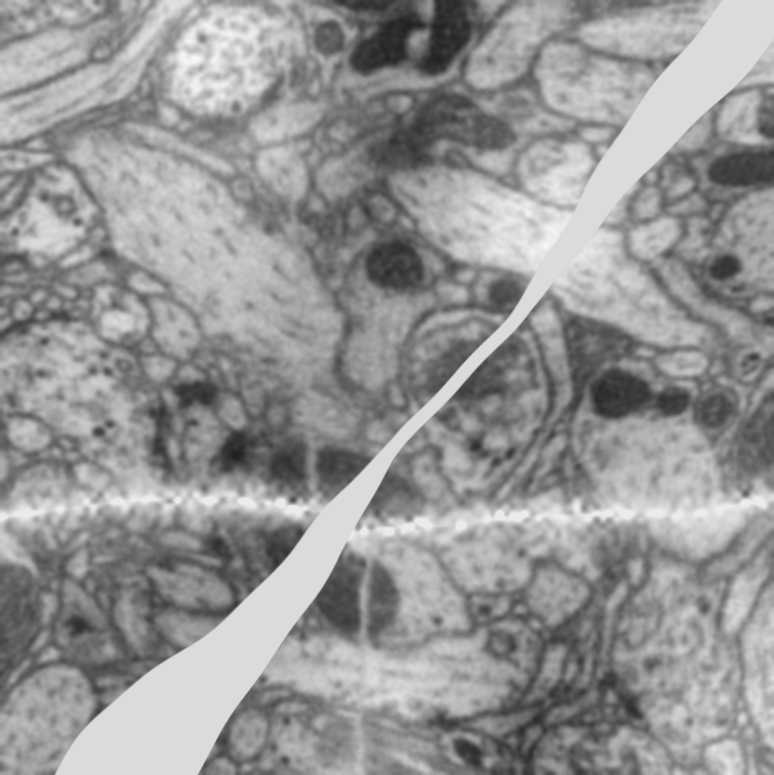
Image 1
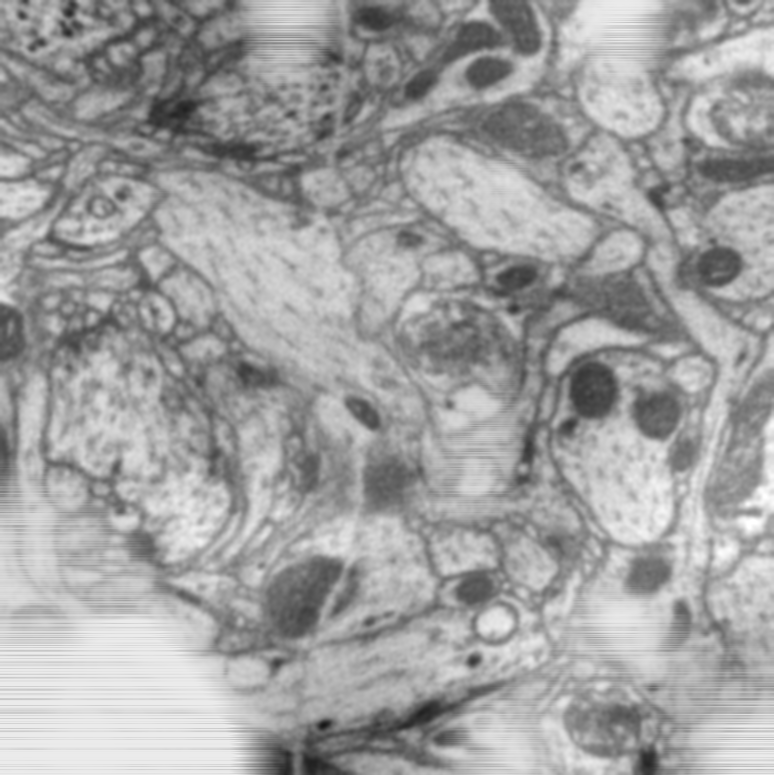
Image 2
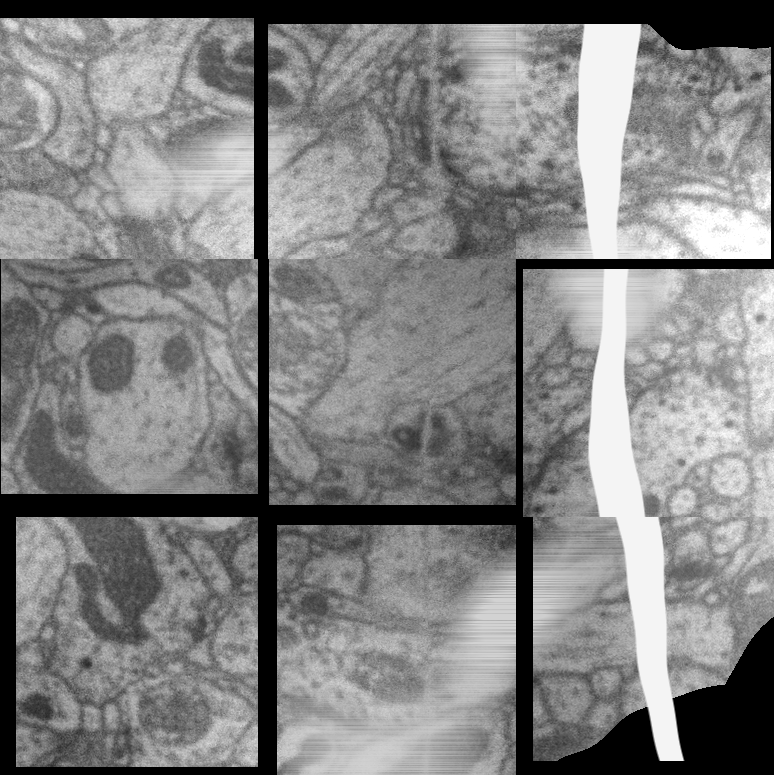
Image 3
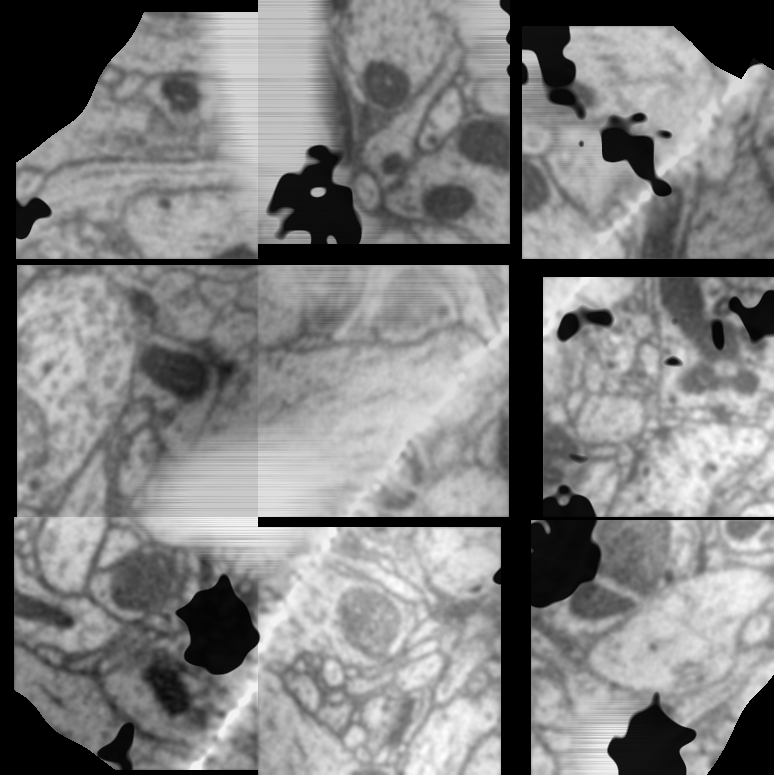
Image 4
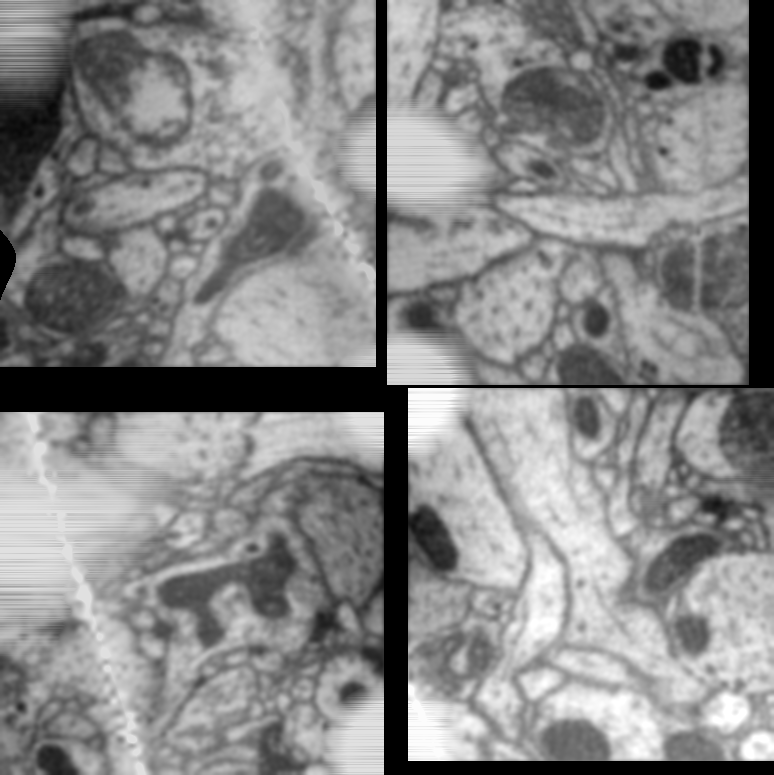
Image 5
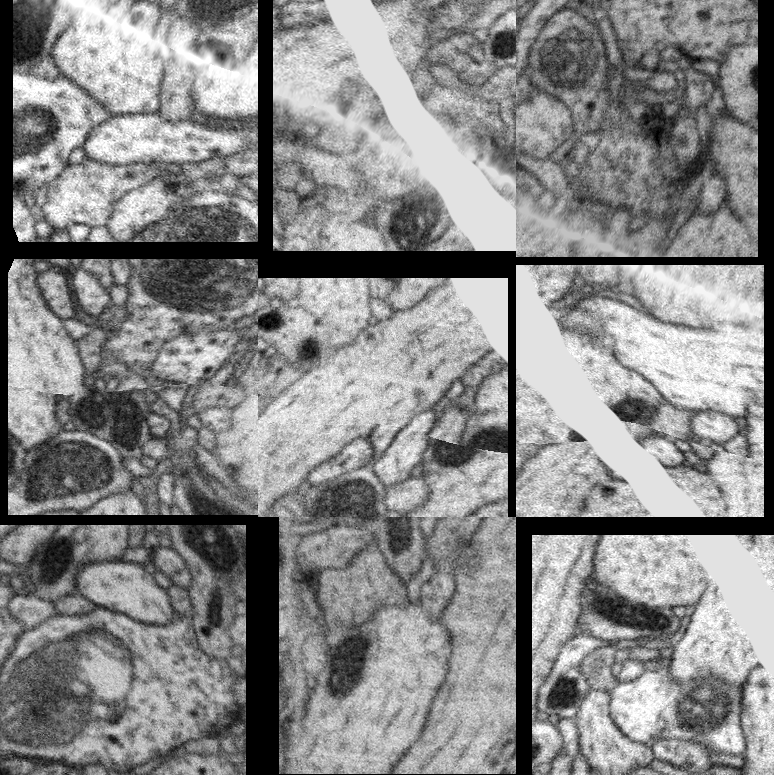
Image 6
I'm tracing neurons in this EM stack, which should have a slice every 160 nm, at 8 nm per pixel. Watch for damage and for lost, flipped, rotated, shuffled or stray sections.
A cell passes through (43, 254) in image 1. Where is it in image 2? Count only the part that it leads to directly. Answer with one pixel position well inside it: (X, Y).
(78, 229)

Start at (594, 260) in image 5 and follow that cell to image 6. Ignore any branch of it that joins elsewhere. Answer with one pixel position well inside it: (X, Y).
(176, 103)

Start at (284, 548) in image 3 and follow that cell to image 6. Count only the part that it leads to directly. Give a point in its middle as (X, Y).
(414, 287)

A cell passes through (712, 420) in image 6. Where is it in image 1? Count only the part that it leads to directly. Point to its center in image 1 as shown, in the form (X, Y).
(689, 364)

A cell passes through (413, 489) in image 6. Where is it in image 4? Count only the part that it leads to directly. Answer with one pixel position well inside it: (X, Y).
(367, 187)

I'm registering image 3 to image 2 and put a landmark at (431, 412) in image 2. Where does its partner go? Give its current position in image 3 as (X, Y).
(335, 413)

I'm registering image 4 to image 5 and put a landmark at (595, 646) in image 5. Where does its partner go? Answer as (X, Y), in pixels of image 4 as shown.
(353, 159)

